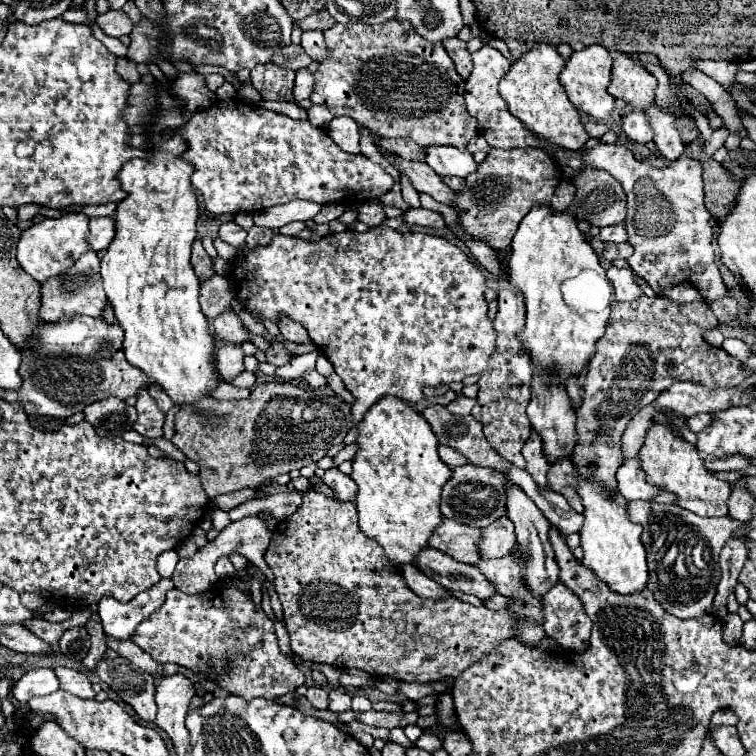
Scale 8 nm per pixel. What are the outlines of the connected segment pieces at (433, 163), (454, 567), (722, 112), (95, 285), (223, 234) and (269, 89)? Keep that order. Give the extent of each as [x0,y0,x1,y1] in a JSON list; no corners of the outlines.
[[425,146,477,178],[417,548,497,600],[683,70,743,132],[41,252,109,322],[219,222,247,248],[251,62,295,100]]

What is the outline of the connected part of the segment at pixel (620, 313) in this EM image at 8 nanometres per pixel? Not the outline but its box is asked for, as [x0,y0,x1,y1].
[573,296,751,492]

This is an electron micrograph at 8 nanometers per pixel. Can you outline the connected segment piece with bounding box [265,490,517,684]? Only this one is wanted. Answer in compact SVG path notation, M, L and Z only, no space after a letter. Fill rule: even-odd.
M309 490L303 494L303 504L297 508L295 514L291 514L289 518L281 520L273 532L271 544L267 548L265 554L267 564L273 570L273 584L275 584L275 592L283 604L283 622L291 634L291 648L297 656L301 656L303 660L311 660L311 662L323 662L323 664L331 664L337 668L361 668L377 678L381 676L393 676L397 680L405 680L405 682L433 682L433 680L441 680L445 676L453 676L457 678L463 670L467 670L471 664L479 662L483 656L487 656L493 648L497 648L503 640L513 638L515 636L515 624L517 618L511 616L507 610L489 610L489 608L475 608L467 602L461 602L457 598L447 598L441 602L429 602L427 598L417 598L417 594L413 594L409 590L409 586L405 584L403 576L397 574L395 570L389 570L389 562L385 562L385 558L381 558L381 546L377 546L375 542L369 542L369 538L365 538L365 534L359 528L357 522L357 506L355 502L337 502L329 496L325 496L323 492L315 492Z

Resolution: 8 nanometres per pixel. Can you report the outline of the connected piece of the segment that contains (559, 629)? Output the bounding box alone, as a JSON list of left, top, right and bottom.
[541,582,593,652]

